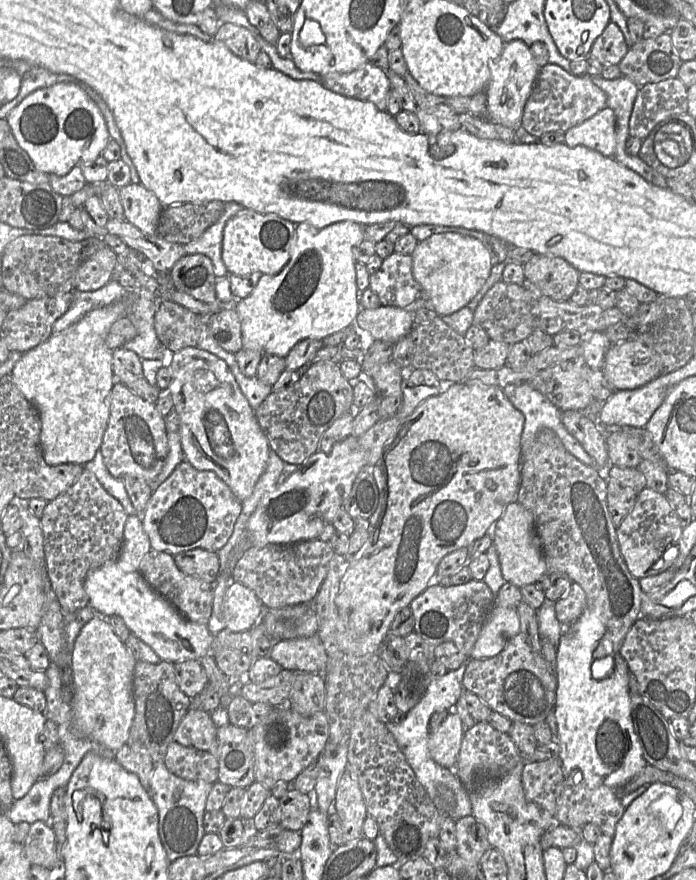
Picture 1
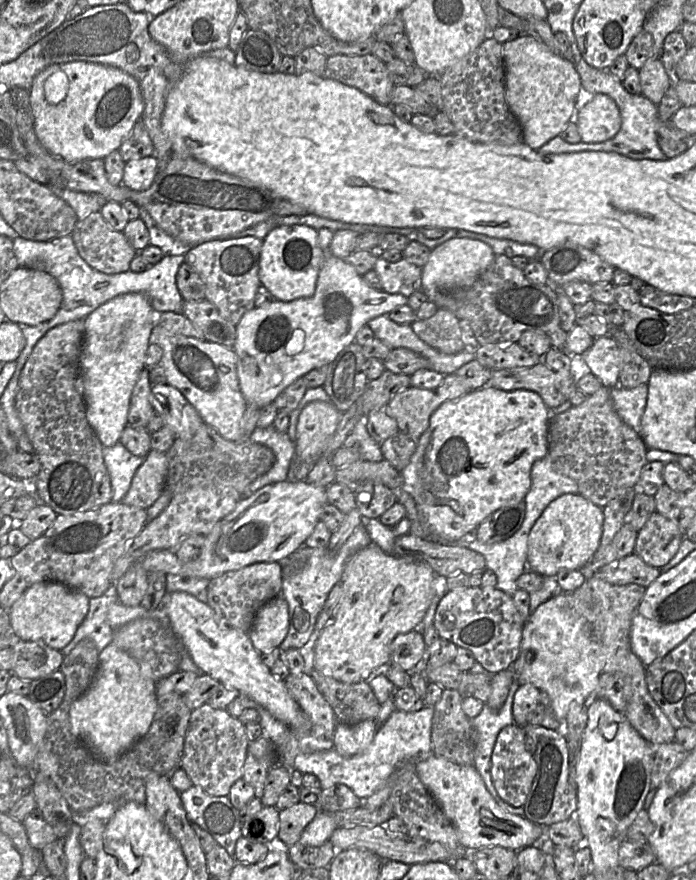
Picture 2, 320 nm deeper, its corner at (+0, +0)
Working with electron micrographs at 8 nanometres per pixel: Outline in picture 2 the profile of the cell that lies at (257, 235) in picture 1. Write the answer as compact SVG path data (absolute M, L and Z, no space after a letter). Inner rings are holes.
M304 225L278 226L263 238L259 280L278 301L312 297L325 252L318 244L318 231Z

